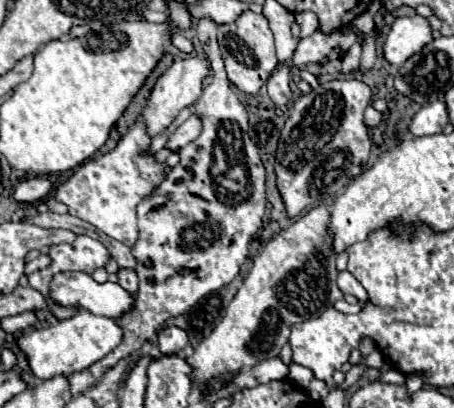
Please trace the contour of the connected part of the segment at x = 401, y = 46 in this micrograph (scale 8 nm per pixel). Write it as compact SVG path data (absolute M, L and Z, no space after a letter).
M399 17L389 27L389 33L383 41L383 59L391 65L401 67L411 55L419 53L431 41L431 27L425 17Z

